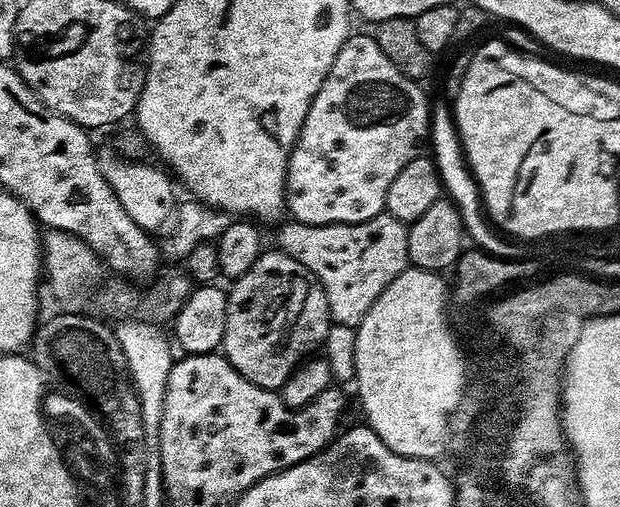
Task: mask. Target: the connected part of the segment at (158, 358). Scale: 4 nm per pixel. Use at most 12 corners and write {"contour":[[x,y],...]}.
{"contour":[[145,318],[115,335],[143,414],[145,463],[161,466],[159,422],[174,362]]}

